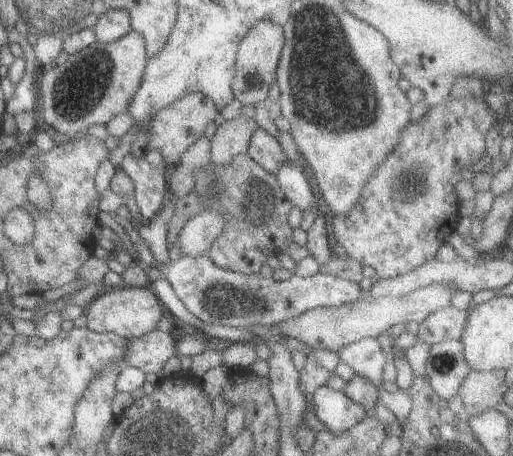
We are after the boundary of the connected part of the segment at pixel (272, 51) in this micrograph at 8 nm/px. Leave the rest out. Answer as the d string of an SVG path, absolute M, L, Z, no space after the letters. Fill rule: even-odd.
M267 20L257 21L257 23L253 24L249 28L249 31L241 38L236 51L234 76L230 83L230 88L234 99L237 99L242 106L254 106L267 95L267 91L265 91L265 89L259 89L259 87L255 87L255 89L253 89L253 87L243 87L243 89L241 89L241 83L243 83L243 81L247 83L247 79L251 79L249 85L251 85L251 83L259 85L259 81L265 83L265 85L269 85L271 81L274 81L277 59L279 59L281 47L283 47L281 27L269 23Z

